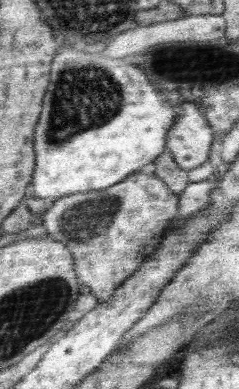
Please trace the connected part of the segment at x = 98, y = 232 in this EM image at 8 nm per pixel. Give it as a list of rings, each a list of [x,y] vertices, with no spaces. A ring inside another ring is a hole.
[[[138,171],[129,175],[124,182],[107,187],[103,190],[68,194],[54,200],[43,216],[43,225],[48,236],[65,244],[74,254],[78,283],[90,287],[90,293],[99,302],[107,303],[116,289],[126,279],[137,273],[138,269],[153,257],[154,251],[162,243],[167,231],[171,230],[174,217],[181,207],[181,199],[164,180],[155,175]]]

